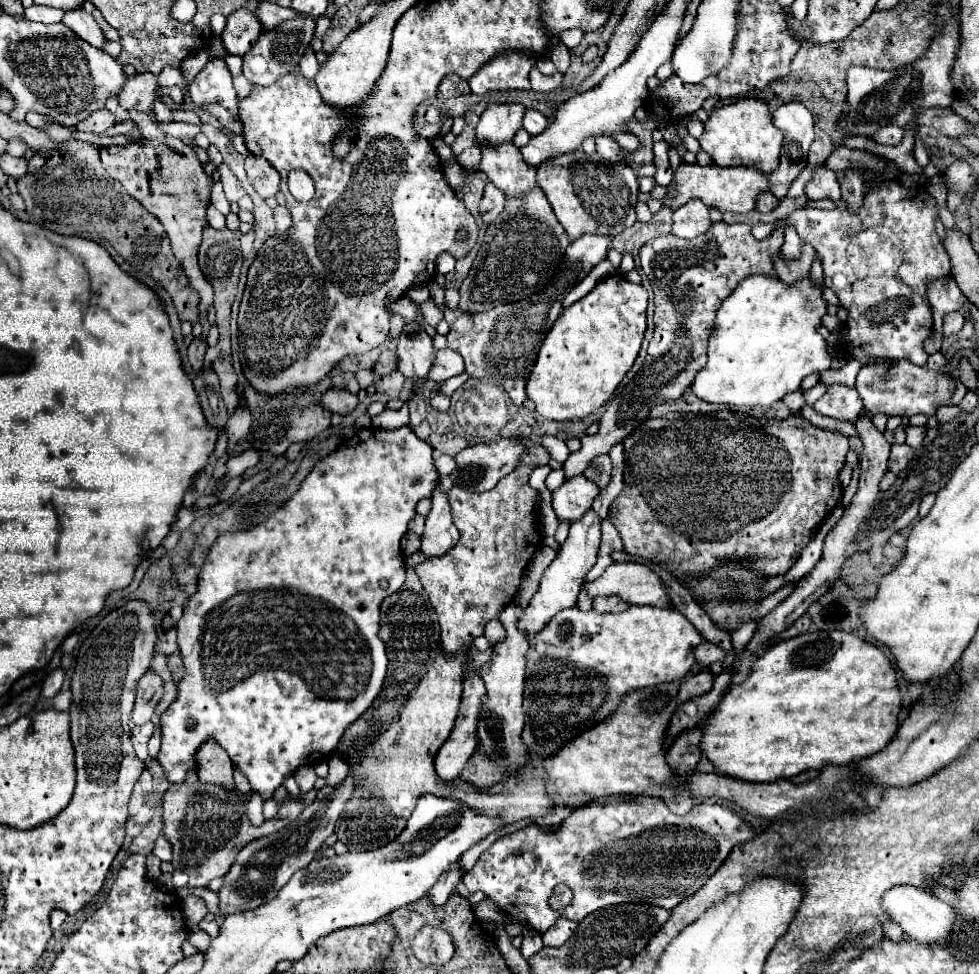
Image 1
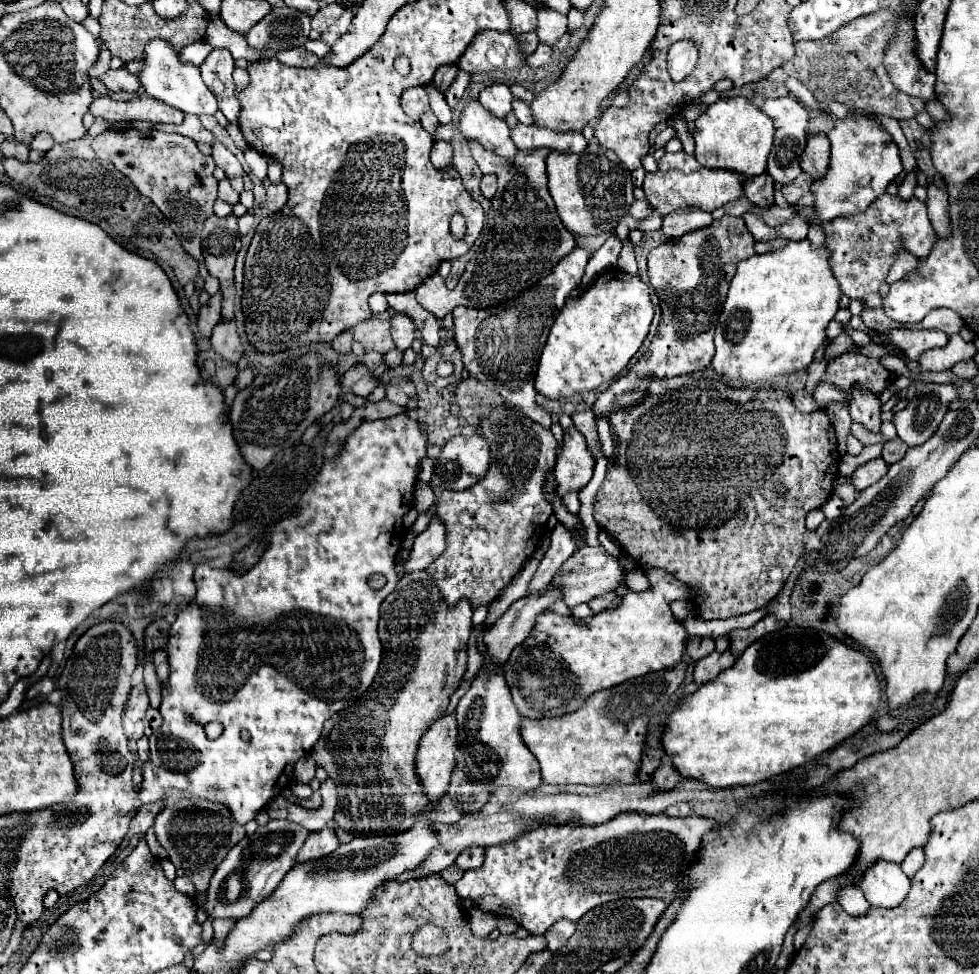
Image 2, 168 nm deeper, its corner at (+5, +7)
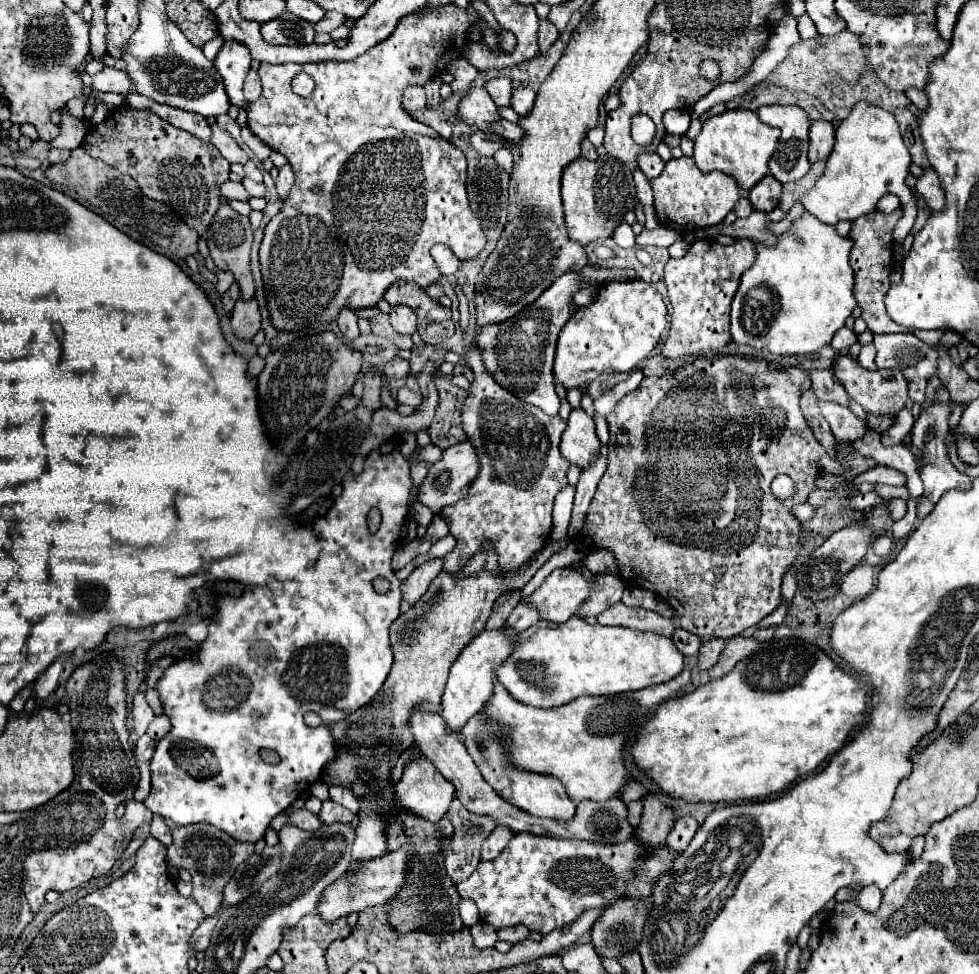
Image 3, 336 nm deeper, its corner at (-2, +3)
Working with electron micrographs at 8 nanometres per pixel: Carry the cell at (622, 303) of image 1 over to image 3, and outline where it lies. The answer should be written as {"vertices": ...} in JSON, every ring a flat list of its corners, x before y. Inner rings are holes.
{"vertices":[[641,278,627,282,607,282,599,288,595,302,577,308,563,326,553,376,565,388,583,388,601,374,633,372,659,344,665,330,667,308,661,294]]}

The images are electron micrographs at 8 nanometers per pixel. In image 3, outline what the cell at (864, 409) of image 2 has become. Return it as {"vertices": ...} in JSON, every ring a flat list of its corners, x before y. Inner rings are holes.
{"vertices":[[847,354,839,356,835,362,835,374,843,388,847,390,849,398,855,400,857,404,863,406,865,412,875,414,875,416,885,416,885,414,897,414,905,402,907,402,907,382,899,370,883,368,883,370,865,370,855,358,849,358]]}

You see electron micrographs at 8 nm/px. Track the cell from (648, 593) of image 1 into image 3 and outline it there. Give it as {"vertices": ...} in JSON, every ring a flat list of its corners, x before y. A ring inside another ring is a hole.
{"vertices":[[559,568,525,600,541,612,543,620,559,624,577,614,591,588,595,588,595,578,585,578,579,568]]}

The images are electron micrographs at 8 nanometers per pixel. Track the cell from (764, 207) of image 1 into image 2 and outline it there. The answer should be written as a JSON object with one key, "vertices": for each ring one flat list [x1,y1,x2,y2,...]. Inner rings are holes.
{"vertices":[[768,174,744,178,744,196,760,208,770,208,774,204,774,180]]}

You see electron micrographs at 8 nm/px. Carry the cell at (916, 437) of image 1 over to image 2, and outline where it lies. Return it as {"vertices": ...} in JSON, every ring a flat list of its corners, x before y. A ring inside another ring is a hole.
{"vertices":[[912,382,916,396,908,400,906,408,896,412,894,426,898,438,908,446,924,444,936,430,936,412,942,412,952,400,958,398,952,384,934,384,934,382]]}

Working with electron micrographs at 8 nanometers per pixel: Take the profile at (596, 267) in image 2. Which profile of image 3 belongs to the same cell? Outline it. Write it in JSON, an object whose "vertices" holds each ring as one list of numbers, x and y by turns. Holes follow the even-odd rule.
{"vertices":[[623,222,615,232,613,232,613,240,621,246,621,248,633,248,635,246,635,234,631,230,631,226,627,222]]}

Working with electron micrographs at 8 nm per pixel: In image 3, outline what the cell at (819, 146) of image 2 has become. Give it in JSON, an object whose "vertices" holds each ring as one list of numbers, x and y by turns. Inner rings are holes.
{"vertices":[[825,120,811,122,809,138,811,138,809,162,815,164,819,160,827,160,829,154,833,152,833,144,835,144,835,128,833,128,833,124,825,122]]}

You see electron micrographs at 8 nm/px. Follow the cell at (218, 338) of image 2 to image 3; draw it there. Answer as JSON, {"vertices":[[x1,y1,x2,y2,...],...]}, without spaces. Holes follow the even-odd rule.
{"vertices":[[237,300,235,308,231,312,231,330,239,340,253,340,253,336,259,332,261,328,261,316,259,316,259,308,255,300]]}

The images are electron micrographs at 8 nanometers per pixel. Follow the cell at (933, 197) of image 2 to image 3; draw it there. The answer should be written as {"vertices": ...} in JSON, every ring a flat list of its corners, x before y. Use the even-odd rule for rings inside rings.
{"vertices":[[933,168,925,170,925,174,917,180,915,190,927,200,927,206,929,206,931,212,943,210,943,206,945,206,945,192,941,190,939,176,937,176,937,172]]}

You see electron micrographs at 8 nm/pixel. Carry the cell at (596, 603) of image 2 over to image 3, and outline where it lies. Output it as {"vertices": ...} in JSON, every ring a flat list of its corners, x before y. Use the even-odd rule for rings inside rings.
{"vertices":[[599,574,597,580,599,582,595,584,591,596,587,598,587,602,583,602,583,606,577,612,581,618,597,616,597,614,601,614,603,610,611,608,613,604,617,604,621,600,625,582,619,576,615,576,615,574]]}

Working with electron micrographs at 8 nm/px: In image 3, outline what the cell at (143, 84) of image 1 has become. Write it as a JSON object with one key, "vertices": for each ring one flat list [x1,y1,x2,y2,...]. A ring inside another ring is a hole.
{"vertices":[[103,68,99,74,93,76,93,90,97,92,115,92,115,94,129,94,133,90,127,72,117,68]]}

